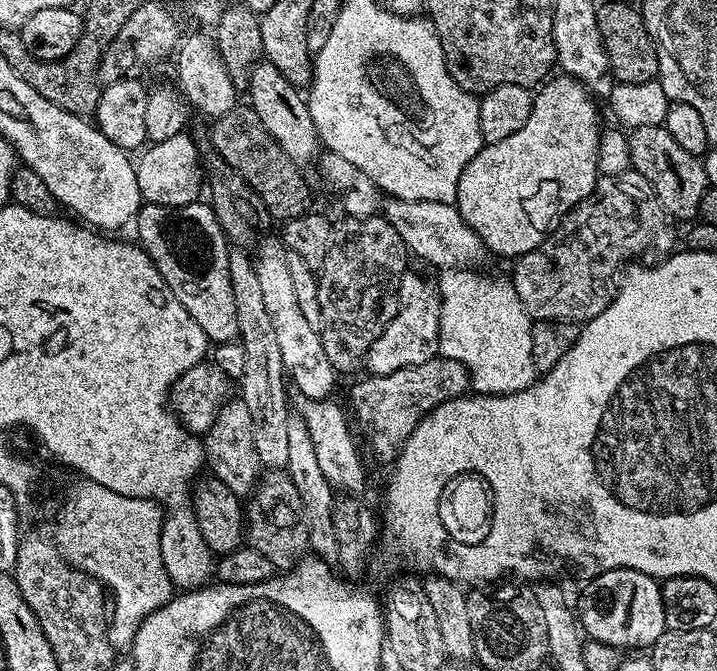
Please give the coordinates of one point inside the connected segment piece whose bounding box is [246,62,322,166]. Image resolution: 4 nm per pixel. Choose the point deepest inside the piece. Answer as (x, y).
(281, 107)

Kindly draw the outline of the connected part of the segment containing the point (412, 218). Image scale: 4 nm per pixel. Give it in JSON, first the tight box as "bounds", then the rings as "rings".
{"bounds":[382,198,486,270],"rings":[[[388,198],[383,201],[382,215],[398,230],[402,242],[406,242],[409,253],[428,264],[433,264],[437,270],[445,269],[475,269],[486,257],[486,249],[482,238],[470,230],[470,226],[462,218],[455,204],[443,204],[442,202],[426,202],[425,200],[397,200]]]}

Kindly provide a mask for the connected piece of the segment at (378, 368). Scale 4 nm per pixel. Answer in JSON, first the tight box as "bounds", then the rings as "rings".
{"bounds":[366,270,440,376],"rings":[[[409,270],[400,280],[400,309],[370,346],[366,357],[367,371],[373,376],[394,374],[406,366],[422,366],[438,355],[439,350],[440,289],[420,272]]]}

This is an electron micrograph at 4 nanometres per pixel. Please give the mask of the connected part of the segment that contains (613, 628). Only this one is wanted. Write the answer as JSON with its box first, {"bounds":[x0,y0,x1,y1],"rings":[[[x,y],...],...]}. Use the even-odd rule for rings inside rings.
{"bounds":[578,568,665,650],"rings":[[[615,568],[591,577],[587,583],[580,596],[580,612],[578,608],[578,624],[584,627],[583,635],[587,639],[625,650],[648,650],[665,632],[662,594],[657,577],[629,568]]]}

